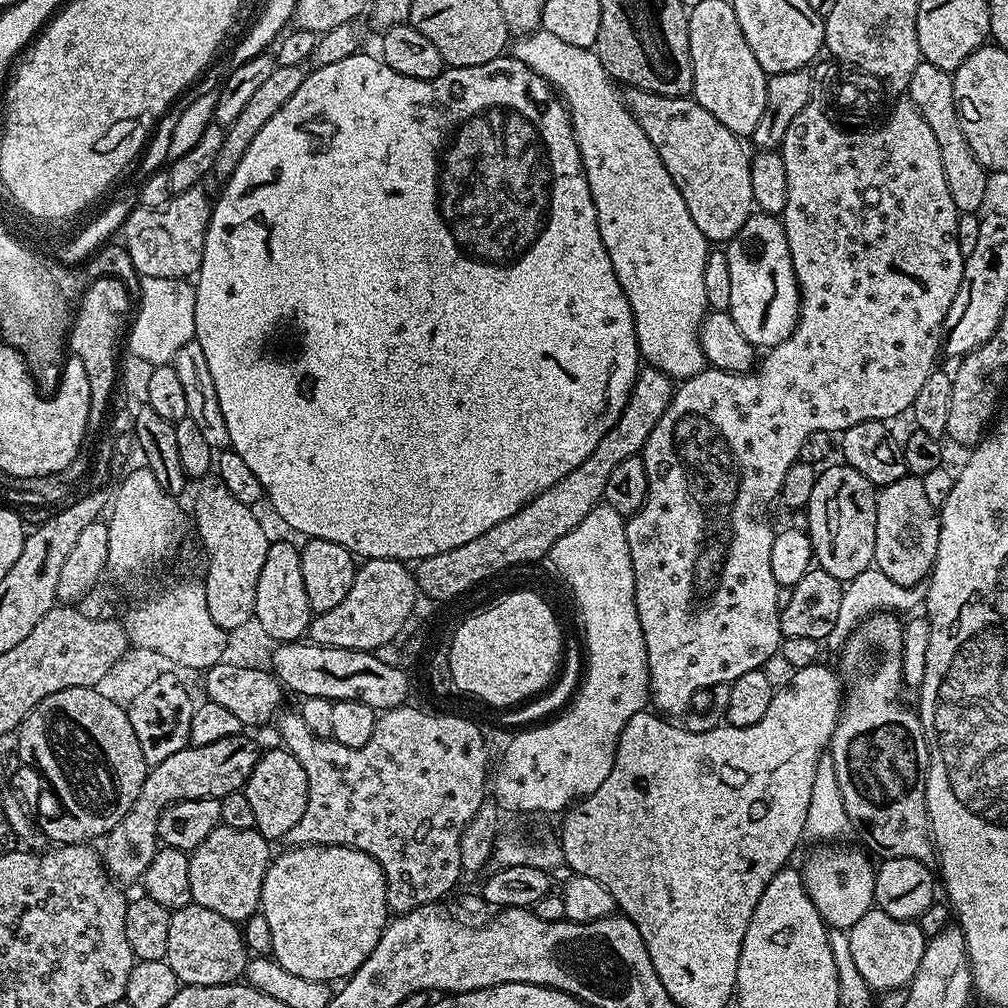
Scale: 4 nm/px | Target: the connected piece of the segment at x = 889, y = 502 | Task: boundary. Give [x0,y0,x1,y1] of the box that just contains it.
[874,475,940,588]

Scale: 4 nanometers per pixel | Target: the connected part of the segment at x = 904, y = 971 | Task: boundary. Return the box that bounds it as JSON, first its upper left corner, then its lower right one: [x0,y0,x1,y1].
[846,906,926,993]

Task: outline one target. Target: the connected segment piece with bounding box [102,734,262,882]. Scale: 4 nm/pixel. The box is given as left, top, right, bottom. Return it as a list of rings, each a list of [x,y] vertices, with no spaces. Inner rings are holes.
[[[241,734],[210,742],[210,746],[187,746],[170,758],[149,767],[148,776],[142,782],[142,790],[134,806],[130,806],[126,818],[111,828],[103,841],[102,859],[109,877],[116,882],[139,881],[156,853],[156,831],[165,808],[179,800],[219,800],[226,794],[241,791],[261,755],[261,749],[256,749],[255,742],[247,734]]]

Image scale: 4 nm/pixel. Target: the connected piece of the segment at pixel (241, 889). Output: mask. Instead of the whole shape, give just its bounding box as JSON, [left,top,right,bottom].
[188,828,274,922]

